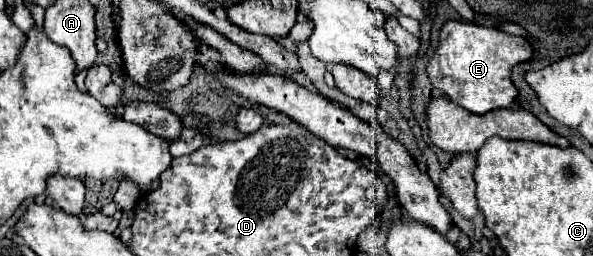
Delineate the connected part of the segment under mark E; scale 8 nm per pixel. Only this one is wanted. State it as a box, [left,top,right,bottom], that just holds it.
[428,20,534,114]

